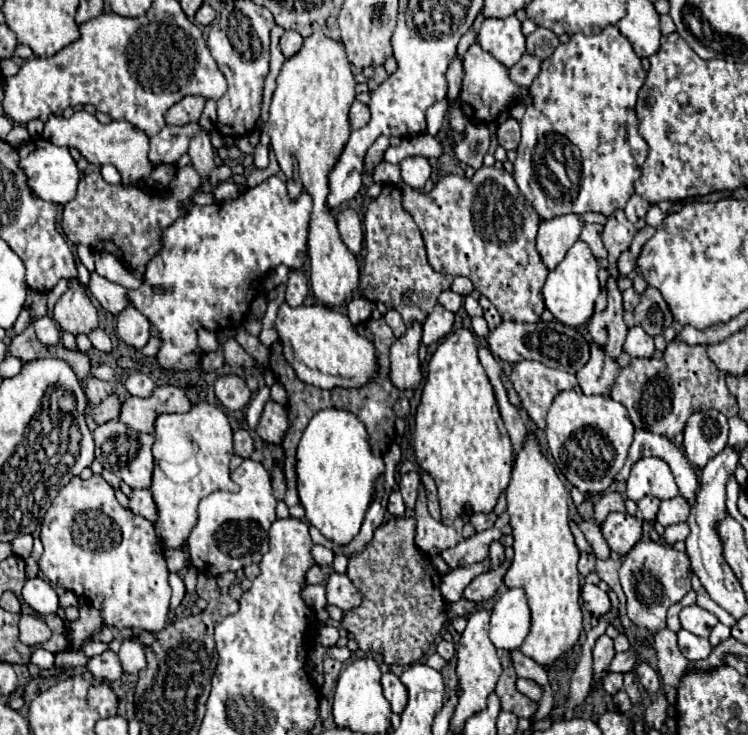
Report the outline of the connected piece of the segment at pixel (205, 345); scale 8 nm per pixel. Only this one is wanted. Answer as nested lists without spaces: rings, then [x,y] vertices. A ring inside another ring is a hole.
[[[204,328],[198,330],[198,342],[200,342],[200,348],[202,348],[204,352],[216,352],[216,350],[218,350],[218,340],[214,338],[212,332],[208,332],[208,330],[204,330]]]

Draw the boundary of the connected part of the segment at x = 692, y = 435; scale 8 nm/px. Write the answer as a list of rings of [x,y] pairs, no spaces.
[[[694,412],[684,428],[684,454],[690,464],[704,468],[710,458],[726,448],[728,418],[722,412]]]

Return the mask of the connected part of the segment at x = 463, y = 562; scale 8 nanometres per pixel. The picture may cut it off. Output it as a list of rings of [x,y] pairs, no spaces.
[[[502,512],[502,516],[498,516],[496,524],[492,530],[484,530],[478,532],[476,536],[460,542],[454,548],[448,548],[442,552],[442,558],[446,560],[446,564],[454,570],[458,566],[470,566],[474,562],[482,562],[488,556],[488,546],[492,540],[498,540],[502,536],[502,526],[508,524],[508,514]]]

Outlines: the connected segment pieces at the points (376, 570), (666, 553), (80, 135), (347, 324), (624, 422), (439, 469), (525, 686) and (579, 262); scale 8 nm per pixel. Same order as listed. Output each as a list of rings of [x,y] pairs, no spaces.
[[[414,518],[388,520],[374,530],[374,538],[366,550],[352,556],[348,562],[348,578],[360,590],[362,604],[344,612],[340,626],[356,636],[364,654],[380,654],[388,666],[410,666],[412,662],[418,662],[442,630],[444,622],[468,616],[478,608],[476,602],[466,598],[458,602],[444,600],[440,592],[440,574],[434,570],[428,556],[424,558],[414,544],[414,532]]]
[[[638,542],[632,552],[628,552],[622,560],[620,568],[620,584],[626,594],[626,610],[628,618],[642,628],[648,628],[652,634],[666,628],[666,610],[668,606],[680,602],[690,590],[690,578],[692,578],[692,566],[688,562],[686,552],[672,550],[658,542]]]
[[[82,110],[82,112],[74,112],[74,116],[70,120],[66,120],[62,116],[60,118],[50,116],[44,126],[42,136],[52,140],[56,146],[78,148],[80,154],[86,156],[90,164],[116,166],[116,170],[120,172],[120,178],[122,178],[122,186],[136,186],[136,184],[144,182],[150,176],[150,172],[154,170],[154,164],[148,158],[150,138],[142,130],[134,128],[128,120],[112,120],[110,124],[100,124],[92,114]]]
[[[286,300],[278,308],[276,332],[284,342],[288,362],[306,384],[318,388],[360,388],[376,372],[376,354],[370,340],[360,336],[346,314],[326,306],[290,306]]]
[[[576,390],[560,392],[548,412],[546,438],[556,466],[580,492],[604,492],[626,462],[634,438],[634,426],[620,402],[608,396],[586,396]]]
[[[460,328],[444,338],[428,362],[428,376],[424,382],[422,398],[416,410],[414,428],[414,452],[420,468],[428,472],[436,486],[442,506],[442,522],[452,524],[464,508],[472,512],[490,512],[496,506],[498,494],[508,486],[512,474],[514,448],[504,428],[492,384],[476,354],[476,338],[472,330]]]
[[[518,678],[516,680],[516,690],[522,692],[524,696],[528,696],[530,700],[538,702],[542,698],[542,688],[534,682],[534,680],[526,680],[526,678]]]
[[[578,240],[564,256],[564,260],[554,268],[550,270],[548,274],[548,280],[542,288],[542,298],[544,298],[544,304],[546,308],[552,312],[552,316],[566,324],[566,326],[582,326],[584,322],[590,320],[592,312],[594,312],[594,302],[600,294],[600,282],[598,282],[598,262],[596,258],[592,256],[590,248]]]

